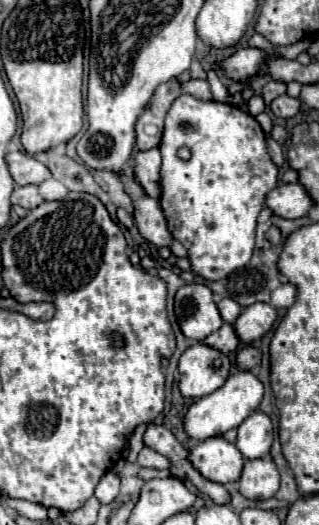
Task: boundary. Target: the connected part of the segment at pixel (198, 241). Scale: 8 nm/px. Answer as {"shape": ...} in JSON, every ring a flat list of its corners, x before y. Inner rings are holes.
{"shape":[[181,94,179,98,173,100,167,116,165,116,165,132,163,132,163,138,161,138,161,144,159,144,159,150,161,150,161,158,163,158,163,164,161,164,161,208,163,208,163,214,165,214,165,220,167,220,167,228,169,232,173,234,175,240,179,240,185,248,187,248,187,258,191,262,191,268,193,272,197,272,201,278,205,280,223,280,225,276,229,276,233,270,245,266,249,260,251,260,251,254,253,254,253,246,255,246,255,226,257,226,257,216,263,208,263,200,265,200,265,194,277,186,277,164,271,160,269,152,267,152,267,144,265,144,265,134,259,126,259,122,243,112,241,108,237,106,231,106,231,104,223,104,223,102,215,102,215,100,209,100,209,102,203,102,203,100,197,100,193,98,191,94],[179,148,189,148,191,150,191,158,189,160,181,160,177,156,177,150]]}

